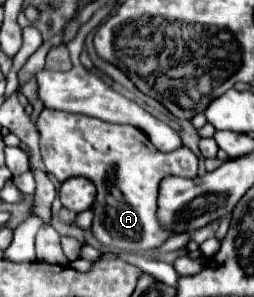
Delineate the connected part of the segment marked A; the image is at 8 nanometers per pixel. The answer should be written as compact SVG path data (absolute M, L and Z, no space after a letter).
M43 109L37 121L47 171L59 181L81 175L95 183L97 201L91 207L95 213L91 233L99 243L121 251L151 251L169 237L157 223L157 189L165 175L197 177L199 159L191 149L161 153L149 145L149 139L137 127L111 125L57 109Z

